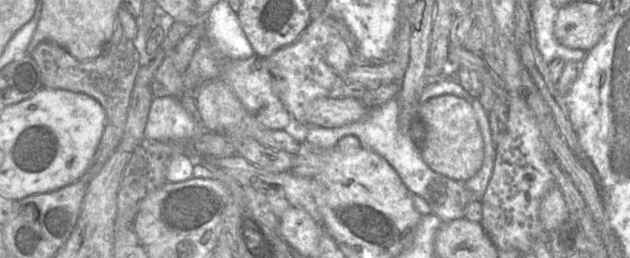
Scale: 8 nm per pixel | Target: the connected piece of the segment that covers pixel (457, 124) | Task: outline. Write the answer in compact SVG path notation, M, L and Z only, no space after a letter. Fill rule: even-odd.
M441 95L421 103L418 117L423 121L426 137L420 155L436 173L457 181L467 181L477 174L484 160L484 141L471 103L455 95Z

